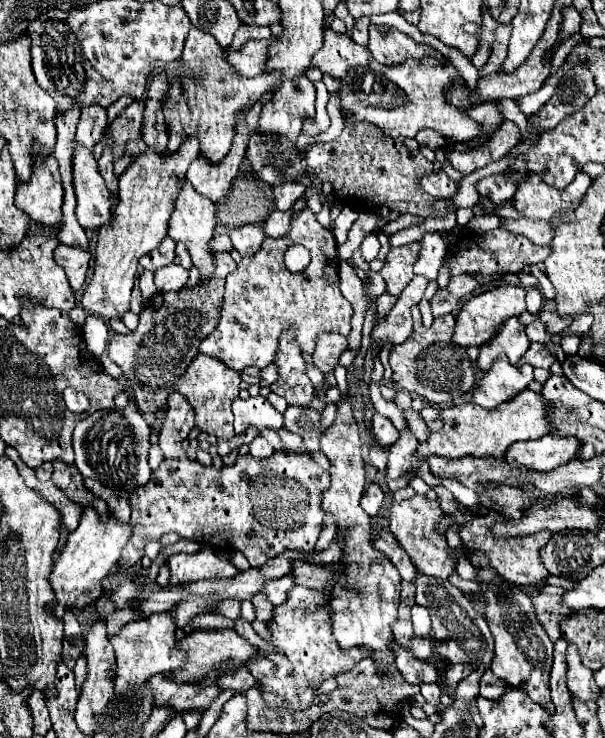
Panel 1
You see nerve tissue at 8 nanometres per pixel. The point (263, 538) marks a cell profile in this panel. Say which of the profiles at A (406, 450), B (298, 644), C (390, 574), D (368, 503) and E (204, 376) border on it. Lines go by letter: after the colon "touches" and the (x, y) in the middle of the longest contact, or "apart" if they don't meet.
A: apart
B: apart
C: touches (324, 492)
D: apart
E: touches (190, 403)

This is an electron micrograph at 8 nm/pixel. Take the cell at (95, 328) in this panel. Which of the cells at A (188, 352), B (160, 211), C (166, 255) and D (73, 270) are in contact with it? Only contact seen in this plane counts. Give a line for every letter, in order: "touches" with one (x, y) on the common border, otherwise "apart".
A: touches (107, 340)
B: touches (98, 316)
C: apart
D: apart

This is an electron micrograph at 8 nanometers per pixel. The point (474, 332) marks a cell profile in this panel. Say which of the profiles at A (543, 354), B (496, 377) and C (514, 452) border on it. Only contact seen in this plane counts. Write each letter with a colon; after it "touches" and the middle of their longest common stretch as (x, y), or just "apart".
A: apart
B: apart
C: apart

